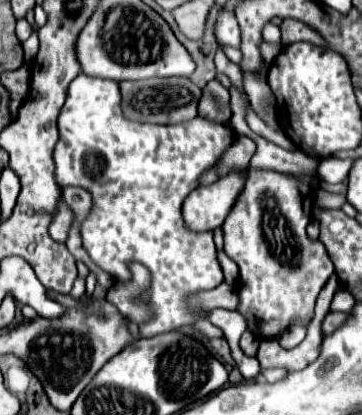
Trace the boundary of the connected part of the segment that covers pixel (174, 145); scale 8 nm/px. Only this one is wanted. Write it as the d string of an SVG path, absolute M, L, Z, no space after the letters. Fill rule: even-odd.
M78 74L68 88L66 102L58 116L60 140L54 148L54 168L56 168L56 184L58 186L80 186L88 190L94 198L94 206L90 218L84 222L84 246L92 260L112 274L120 282L130 280L128 262L142 262L150 274L152 284L144 298L150 302L154 310L154 320L140 328L144 338L154 334L170 332L180 326L194 324L196 318L190 314L186 296L200 290L216 288L224 282L222 268L216 256L216 246L212 240L212 232L190 232L182 220L182 202L184 198L198 186L198 178L202 172L212 168L224 150L232 144L234 134L228 126L216 124L204 118L194 118L190 122L160 126L160 124L138 124L126 120L120 110L120 90L118 82L104 78L90 78L86 74Z

